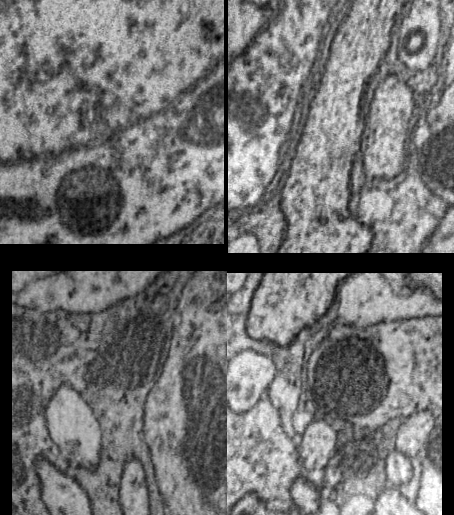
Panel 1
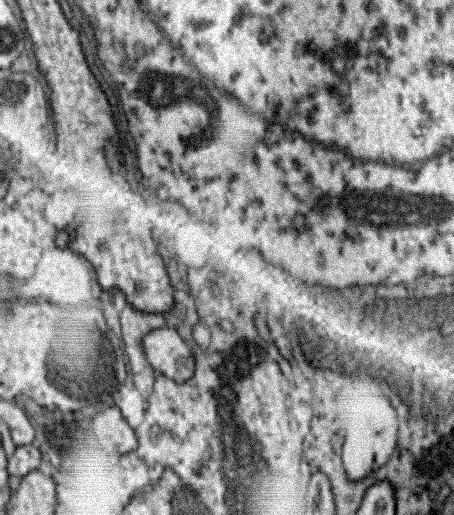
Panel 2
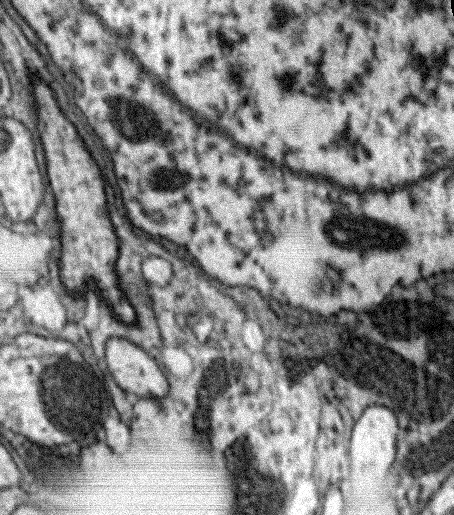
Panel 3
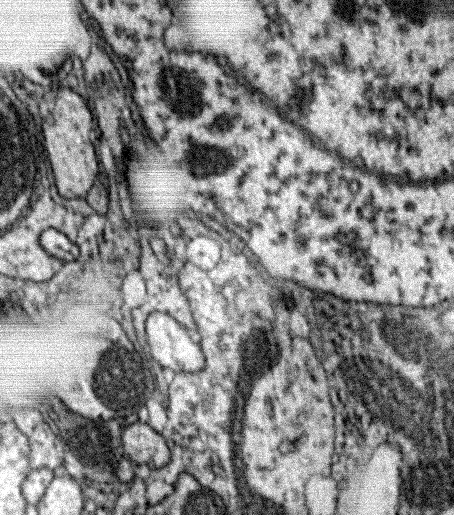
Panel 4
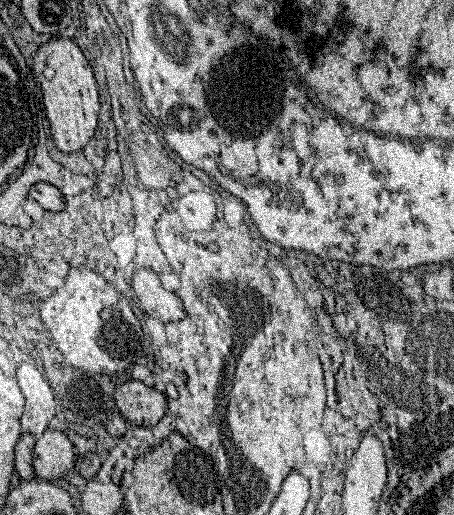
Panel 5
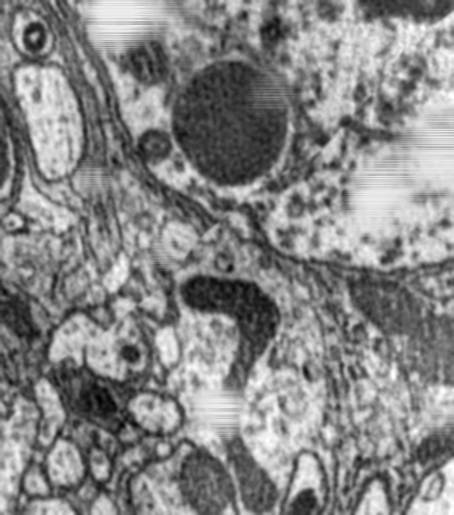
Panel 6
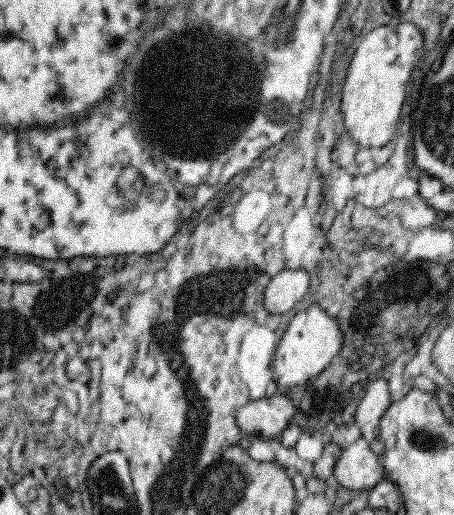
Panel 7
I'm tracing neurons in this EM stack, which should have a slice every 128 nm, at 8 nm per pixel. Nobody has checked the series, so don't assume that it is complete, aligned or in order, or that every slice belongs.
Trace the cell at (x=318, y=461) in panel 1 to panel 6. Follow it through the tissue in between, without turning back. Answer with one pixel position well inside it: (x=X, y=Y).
(x=160, y=416)

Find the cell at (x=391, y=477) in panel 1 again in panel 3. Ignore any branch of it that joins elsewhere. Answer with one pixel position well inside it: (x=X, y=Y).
(x=3, y=504)

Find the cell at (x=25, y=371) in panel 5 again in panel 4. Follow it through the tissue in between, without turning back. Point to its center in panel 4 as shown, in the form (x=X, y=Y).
(x=46, y=449)

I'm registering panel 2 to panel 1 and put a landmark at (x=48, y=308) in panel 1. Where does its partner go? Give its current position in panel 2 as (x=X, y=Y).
(x=382, y=284)

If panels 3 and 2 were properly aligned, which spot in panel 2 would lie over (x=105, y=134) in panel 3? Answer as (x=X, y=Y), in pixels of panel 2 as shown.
(x=120, y=89)

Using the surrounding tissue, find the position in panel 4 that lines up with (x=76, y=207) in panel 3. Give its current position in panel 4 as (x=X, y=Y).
(x=128, y=188)

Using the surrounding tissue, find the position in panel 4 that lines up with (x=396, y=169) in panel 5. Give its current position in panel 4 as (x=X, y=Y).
(x=399, y=203)

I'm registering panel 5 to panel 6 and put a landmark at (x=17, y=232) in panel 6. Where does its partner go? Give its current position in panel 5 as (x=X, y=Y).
(x=29, y=199)

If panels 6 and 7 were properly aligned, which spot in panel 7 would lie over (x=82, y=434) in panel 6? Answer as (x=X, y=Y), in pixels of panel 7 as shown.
(x=339, y=439)

